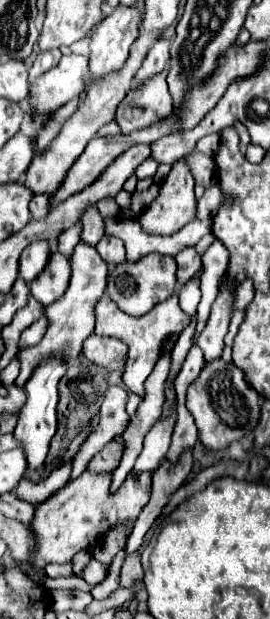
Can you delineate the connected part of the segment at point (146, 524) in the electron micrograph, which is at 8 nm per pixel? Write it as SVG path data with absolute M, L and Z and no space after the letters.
M185 451L185 453L183 453L183 461L181 461L179 465L171 465L171 463L167 461L167 463L163 463L163 465L157 469L157 473L153 475L151 499L149 499L149 503L143 507L143 511L139 513L139 517L137 517L137 521L135 521L135 527L133 527L133 531L131 531L129 539L127 539L127 545L125 545L125 553L127 553L127 555L139 549L139 545L141 545L141 541L143 541L147 529L151 527L151 523L157 519L157 515L161 513L163 505L167 503L167 497L169 497L173 491L177 491L177 489L185 483L185 479L187 479L191 467L193 467L191 451Z

